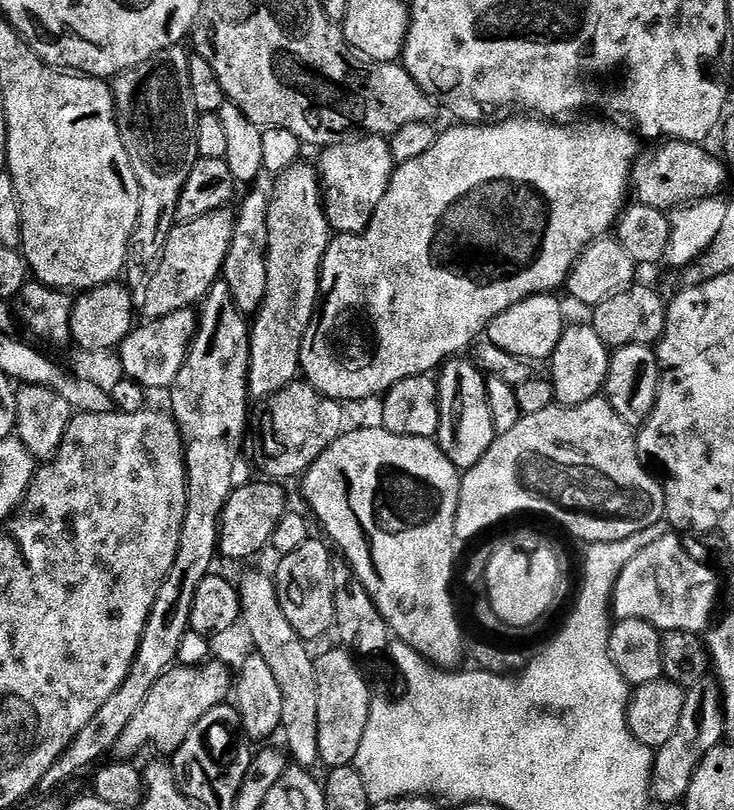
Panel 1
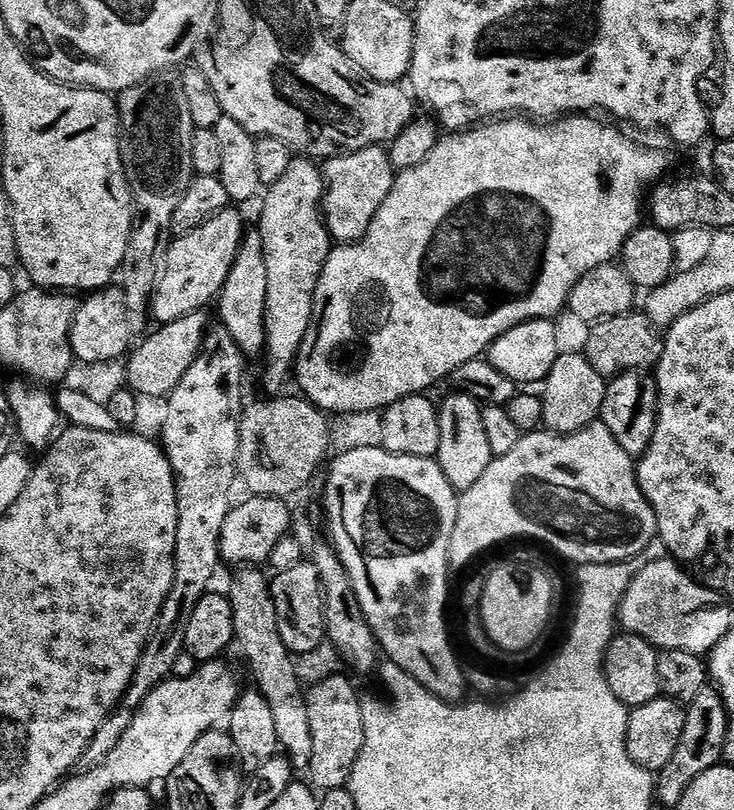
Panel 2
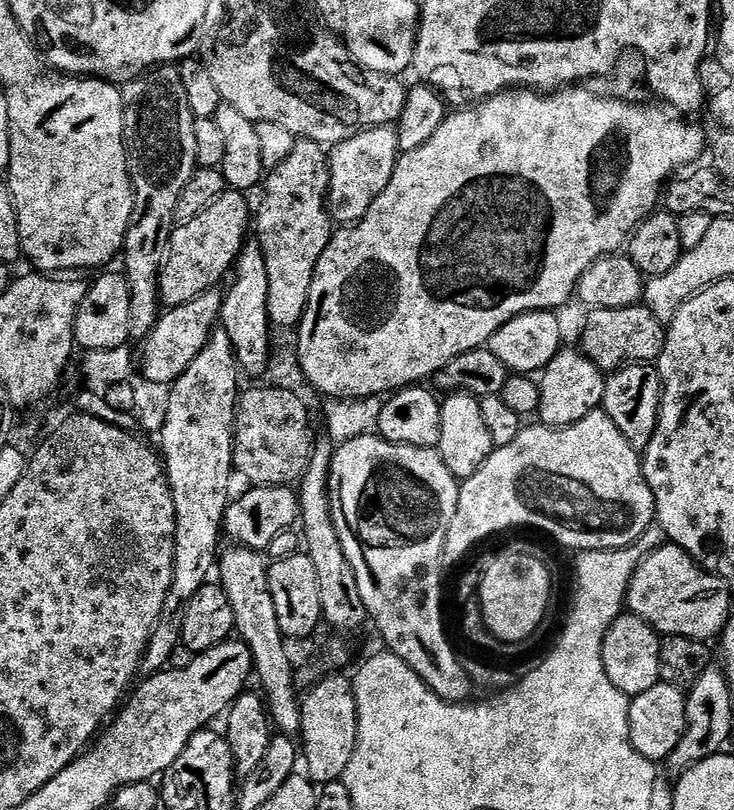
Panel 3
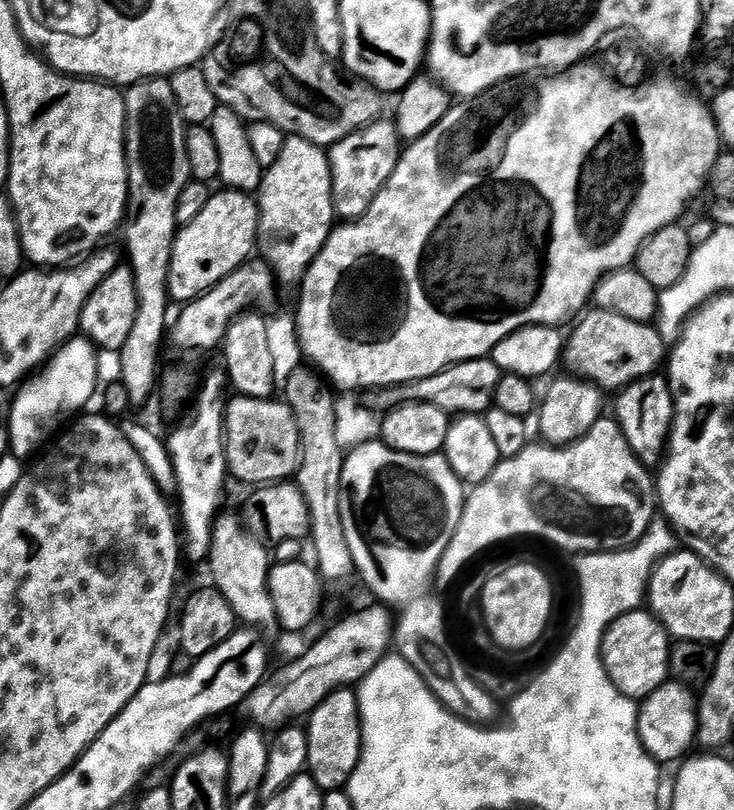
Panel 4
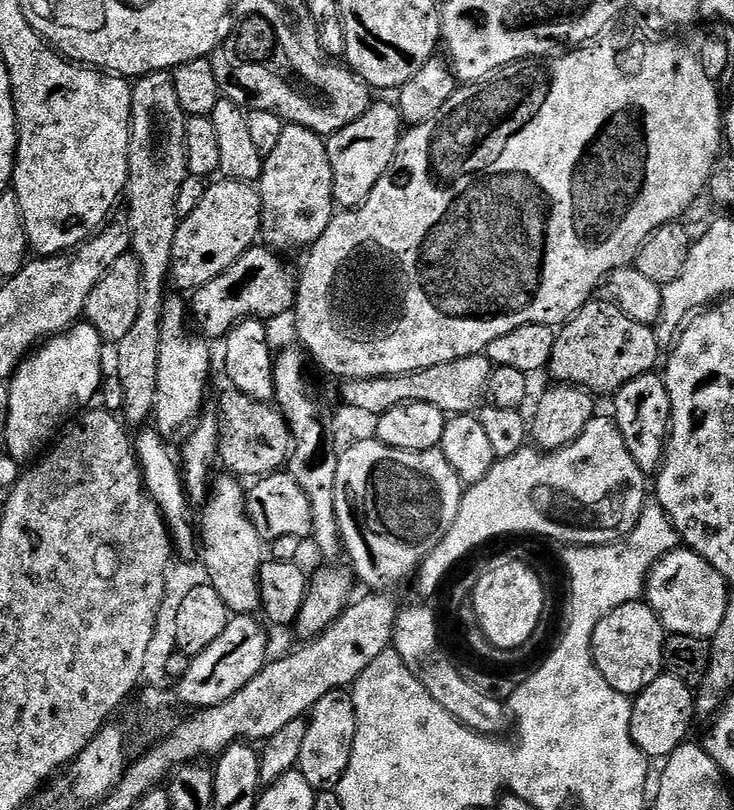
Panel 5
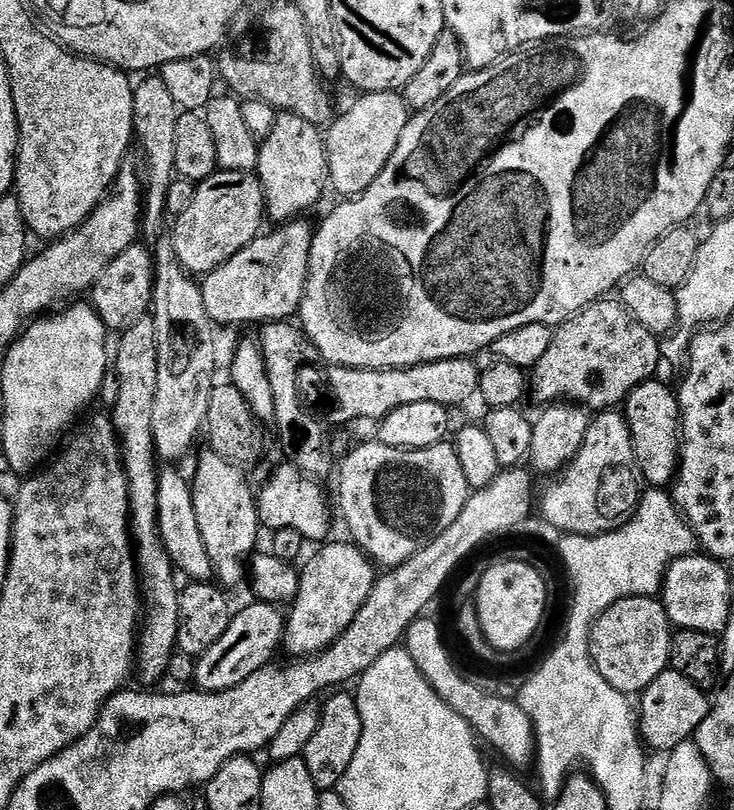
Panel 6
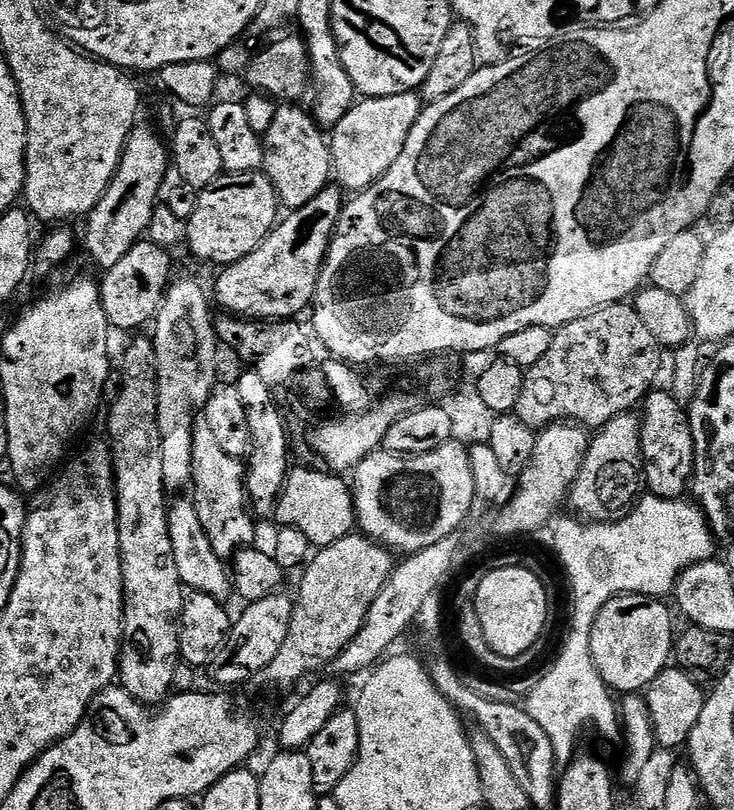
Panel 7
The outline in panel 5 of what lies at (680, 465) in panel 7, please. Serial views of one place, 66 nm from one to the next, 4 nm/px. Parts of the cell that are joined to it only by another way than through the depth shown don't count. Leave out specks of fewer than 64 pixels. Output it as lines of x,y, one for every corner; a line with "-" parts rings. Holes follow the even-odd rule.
639,376
631,380
615,393
614,420
626,442
629,454
646,474
653,473
663,463
666,441
671,431
672,403
668,388
663,379
652,380
648,376

